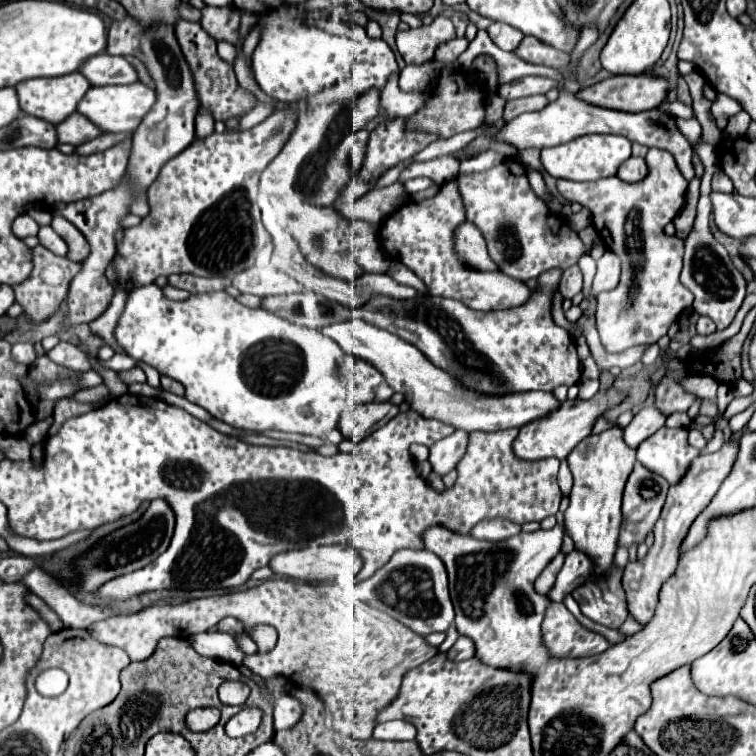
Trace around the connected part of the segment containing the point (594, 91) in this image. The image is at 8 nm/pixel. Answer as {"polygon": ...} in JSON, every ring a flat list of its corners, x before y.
{"polygon":[[613,75,577,93,579,99,607,109,619,111,649,111,659,107,669,91,669,81,659,75]]}

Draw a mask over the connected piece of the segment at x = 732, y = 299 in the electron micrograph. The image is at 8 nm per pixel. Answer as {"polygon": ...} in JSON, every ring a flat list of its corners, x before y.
{"polygon":[[701,181,701,199,697,207,697,217,693,223,691,233,685,237,685,257,683,257,683,271,681,271,681,283,695,295,693,309,699,315,709,315,717,331,731,325,737,309,743,303,745,297,745,279,743,275,733,267,727,249,713,237,709,229,709,213,711,213,711,181]]}

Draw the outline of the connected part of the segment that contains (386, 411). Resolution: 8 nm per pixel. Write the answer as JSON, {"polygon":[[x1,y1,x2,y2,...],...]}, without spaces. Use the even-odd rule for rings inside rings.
{"polygon":[[385,401,385,403,365,403,355,409,347,409,341,415,339,429,345,439,359,445,365,437,369,437,375,429,383,425,383,421,395,417,399,413,399,407]]}

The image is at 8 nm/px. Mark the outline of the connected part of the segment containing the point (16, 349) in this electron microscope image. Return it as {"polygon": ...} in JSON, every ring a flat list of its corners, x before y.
{"polygon":[[15,343,11,347,11,359,19,365,25,365,27,369,35,363,37,353,35,353,35,345,33,343]]}

